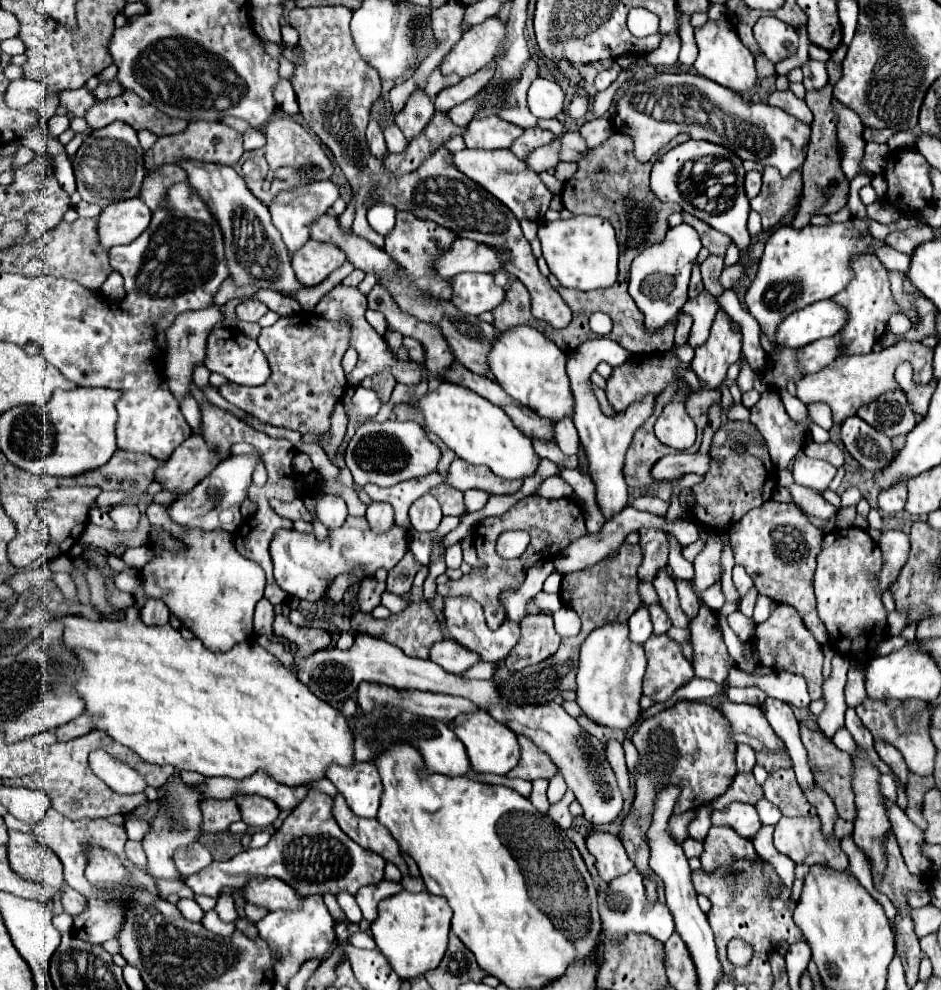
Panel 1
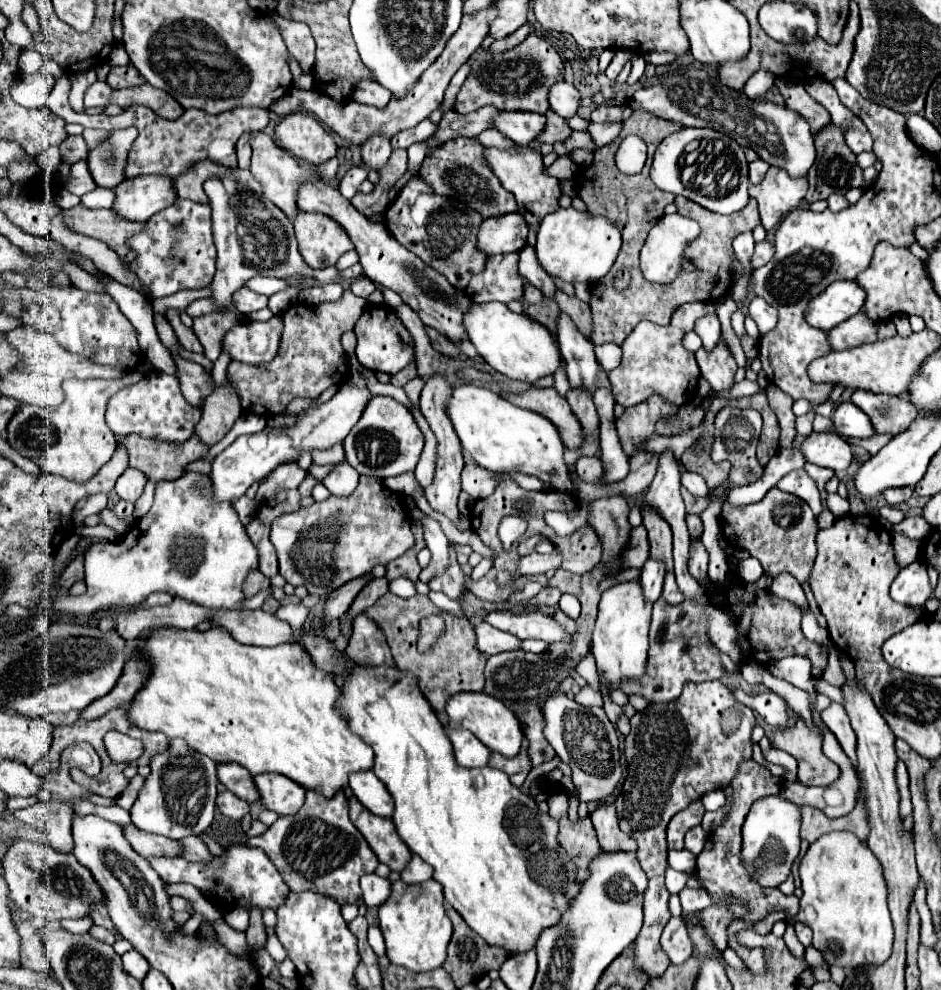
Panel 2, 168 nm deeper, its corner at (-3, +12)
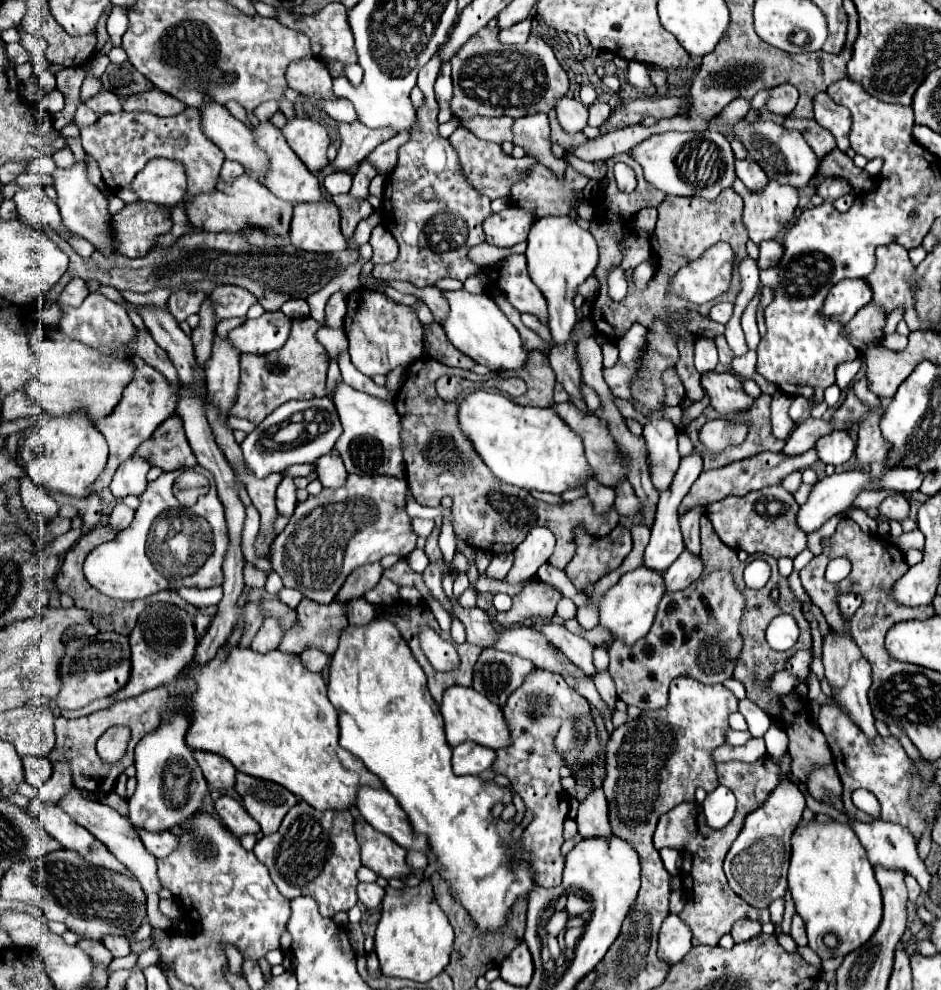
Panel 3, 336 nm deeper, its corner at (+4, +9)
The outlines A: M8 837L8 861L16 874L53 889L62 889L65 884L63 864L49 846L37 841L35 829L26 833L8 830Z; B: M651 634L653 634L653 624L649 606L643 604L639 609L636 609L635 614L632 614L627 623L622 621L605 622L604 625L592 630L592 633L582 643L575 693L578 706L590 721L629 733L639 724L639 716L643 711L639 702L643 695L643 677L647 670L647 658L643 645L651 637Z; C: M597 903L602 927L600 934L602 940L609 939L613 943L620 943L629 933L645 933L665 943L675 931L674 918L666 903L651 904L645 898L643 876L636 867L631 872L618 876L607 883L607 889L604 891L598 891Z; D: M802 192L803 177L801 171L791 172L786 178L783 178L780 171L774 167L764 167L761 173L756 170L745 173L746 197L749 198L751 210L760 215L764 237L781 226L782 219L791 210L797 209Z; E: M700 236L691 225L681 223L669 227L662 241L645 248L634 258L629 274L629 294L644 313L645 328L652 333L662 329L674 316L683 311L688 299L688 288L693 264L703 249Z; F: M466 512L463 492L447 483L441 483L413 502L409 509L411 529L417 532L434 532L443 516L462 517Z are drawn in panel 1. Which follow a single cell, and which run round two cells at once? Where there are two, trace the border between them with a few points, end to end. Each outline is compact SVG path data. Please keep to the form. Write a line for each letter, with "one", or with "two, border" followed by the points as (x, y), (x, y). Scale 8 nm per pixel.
A: one
B: two, border (627, 623), (629, 639), (642, 645)
C: one
D: two, border (761, 172), (759, 191), (749, 199)
E: one
F: two, border (429, 490), (439, 504), (443, 515)

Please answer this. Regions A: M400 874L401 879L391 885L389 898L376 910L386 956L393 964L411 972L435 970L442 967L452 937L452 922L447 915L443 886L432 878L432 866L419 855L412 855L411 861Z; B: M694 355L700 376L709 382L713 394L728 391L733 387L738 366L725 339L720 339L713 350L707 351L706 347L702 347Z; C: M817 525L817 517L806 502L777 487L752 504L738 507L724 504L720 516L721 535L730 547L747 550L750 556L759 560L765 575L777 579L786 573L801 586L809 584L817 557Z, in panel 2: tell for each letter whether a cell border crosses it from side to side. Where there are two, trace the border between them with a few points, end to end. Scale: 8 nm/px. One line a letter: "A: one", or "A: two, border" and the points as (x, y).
A: two, border (431, 878), (419, 883), (406, 883), (399, 879)
B: one
C: one

